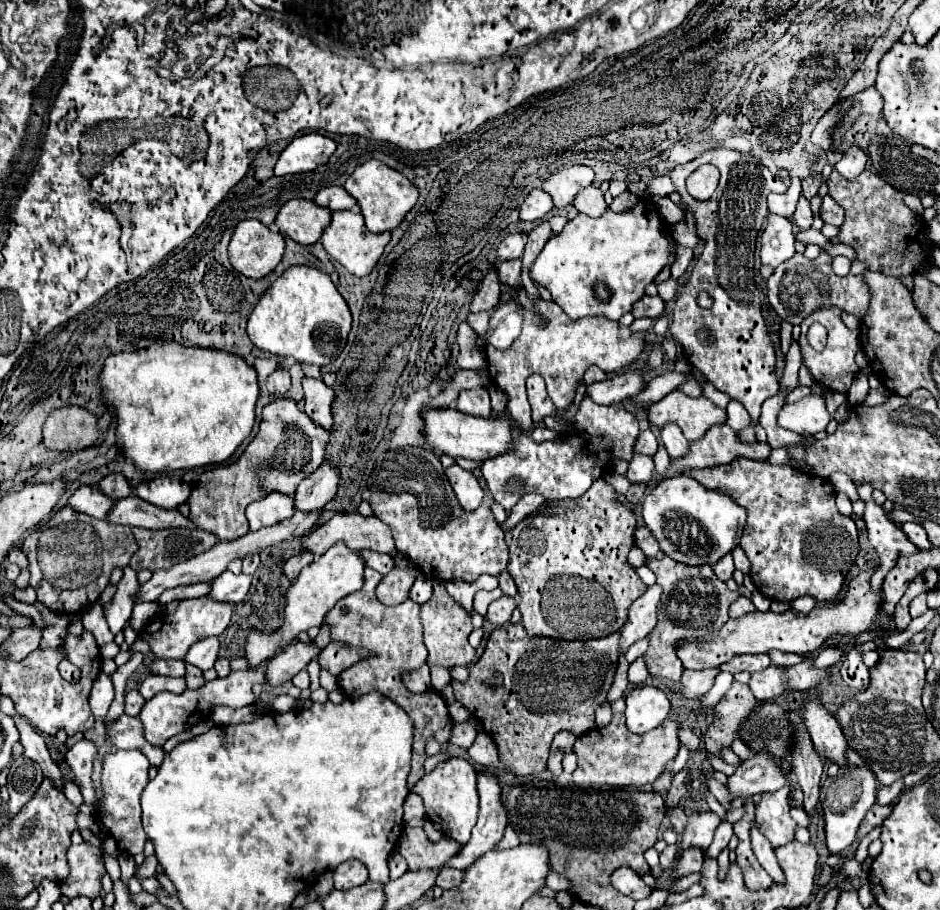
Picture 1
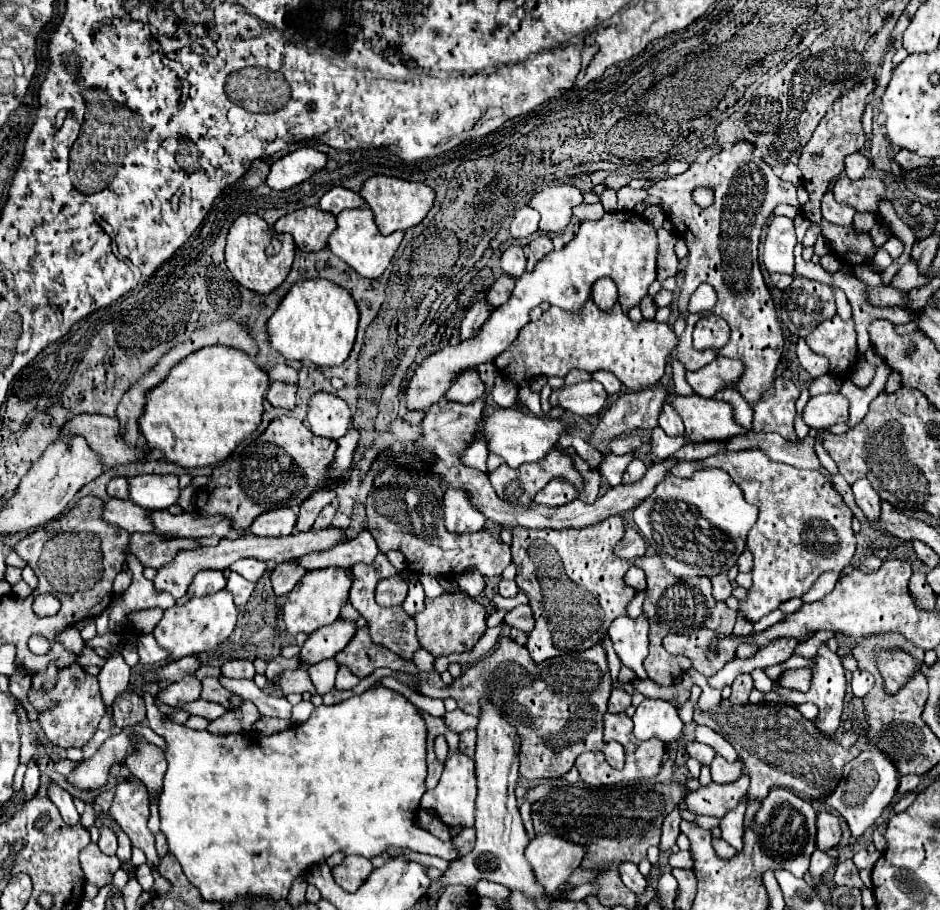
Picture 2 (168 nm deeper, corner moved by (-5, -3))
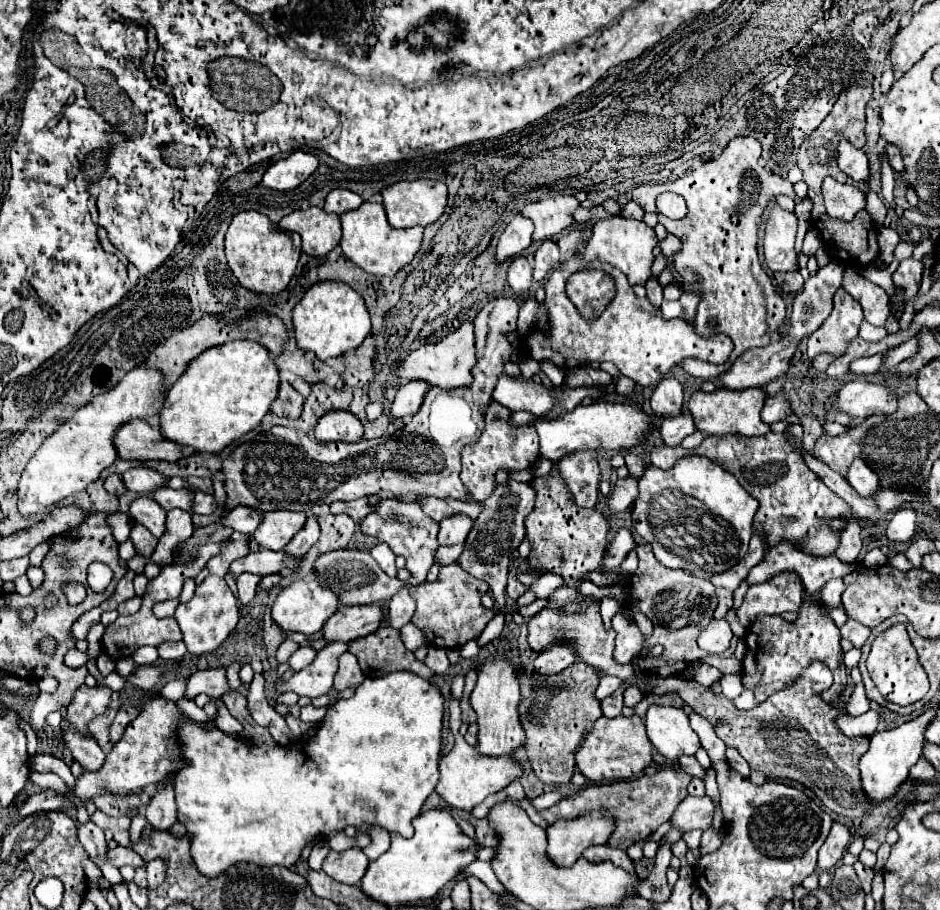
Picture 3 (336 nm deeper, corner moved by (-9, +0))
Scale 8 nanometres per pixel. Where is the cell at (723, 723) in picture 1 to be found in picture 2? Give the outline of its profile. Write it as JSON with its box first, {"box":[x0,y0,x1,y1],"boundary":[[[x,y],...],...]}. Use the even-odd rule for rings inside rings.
{"box":[723,674,753,706],"boundary":[[[741,674],[739,678],[735,678],[733,682],[733,692],[731,692],[731,698],[723,700],[723,706],[731,706],[731,704],[745,704],[751,690],[753,690],[753,680],[749,674]]]}

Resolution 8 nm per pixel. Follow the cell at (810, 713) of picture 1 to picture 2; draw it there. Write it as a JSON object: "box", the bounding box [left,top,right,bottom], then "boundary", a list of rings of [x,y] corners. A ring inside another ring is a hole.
{"box":[765,644,845,734],"boundary":[[[821,644],[821,648],[817,650],[817,656],[813,658],[813,666],[811,666],[811,686],[807,692],[799,692],[799,690],[791,690],[791,688],[783,688],[777,682],[773,682],[773,690],[765,694],[767,702],[773,704],[791,704],[791,706],[799,706],[803,702],[813,702],[819,708],[819,716],[813,722],[815,726],[819,726],[819,730],[823,730],[825,734],[835,734],[839,724],[841,724],[841,712],[843,712],[843,698],[845,698],[845,670],[841,666],[841,658],[831,652],[825,644]]]}

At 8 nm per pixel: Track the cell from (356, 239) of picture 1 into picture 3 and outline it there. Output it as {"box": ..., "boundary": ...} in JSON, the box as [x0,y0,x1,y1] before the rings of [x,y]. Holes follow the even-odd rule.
{"box":[339,203,423,277],"boundary":[[[363,203],[355,211],[347,211],[345,215],[341,215],[341,225],[343,225],[343,237],[339,245],[343,253],[369,275],[393,277],[401,267],[411,263],[423,239],[423,227],[393,229],[385,217],[385,209],[381,203]]]}

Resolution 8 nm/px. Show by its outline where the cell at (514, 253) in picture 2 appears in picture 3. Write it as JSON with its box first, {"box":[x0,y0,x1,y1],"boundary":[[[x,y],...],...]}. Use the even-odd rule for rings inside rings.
{"box":[507,255,531,291],"boundary":[[[525,255],[511,259],[511,265],[507,269],[507,281],[513,291],[527,291],[531,287],[531,263]]]}

